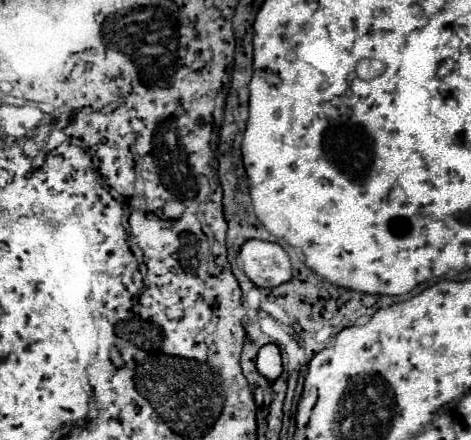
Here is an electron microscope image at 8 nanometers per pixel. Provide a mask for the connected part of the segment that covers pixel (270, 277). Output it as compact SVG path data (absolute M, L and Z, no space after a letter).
M247 240L241 246L239 258L243 272L261 288L275 288L291 280L291 260L277 242Z

